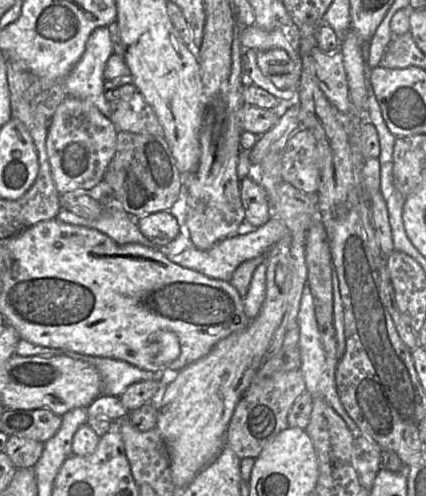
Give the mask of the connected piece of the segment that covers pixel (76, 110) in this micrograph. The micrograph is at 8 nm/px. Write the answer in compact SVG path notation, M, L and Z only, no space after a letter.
M68 95L51 118L46 139L51 173L59 194L92 191L102 183L115 153L116 138L116 127L94 104Z

